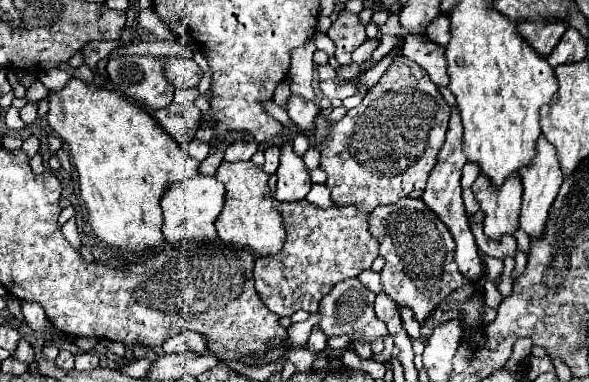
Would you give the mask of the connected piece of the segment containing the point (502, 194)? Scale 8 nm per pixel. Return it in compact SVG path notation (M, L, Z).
M480 174L472 184L472 192L480 202L480 208L486 212L484 230L488 238L500 238L502 234L514 234L518 228L520 208L522 208L522 182L518 174L506 178L498 188L486 174Z

